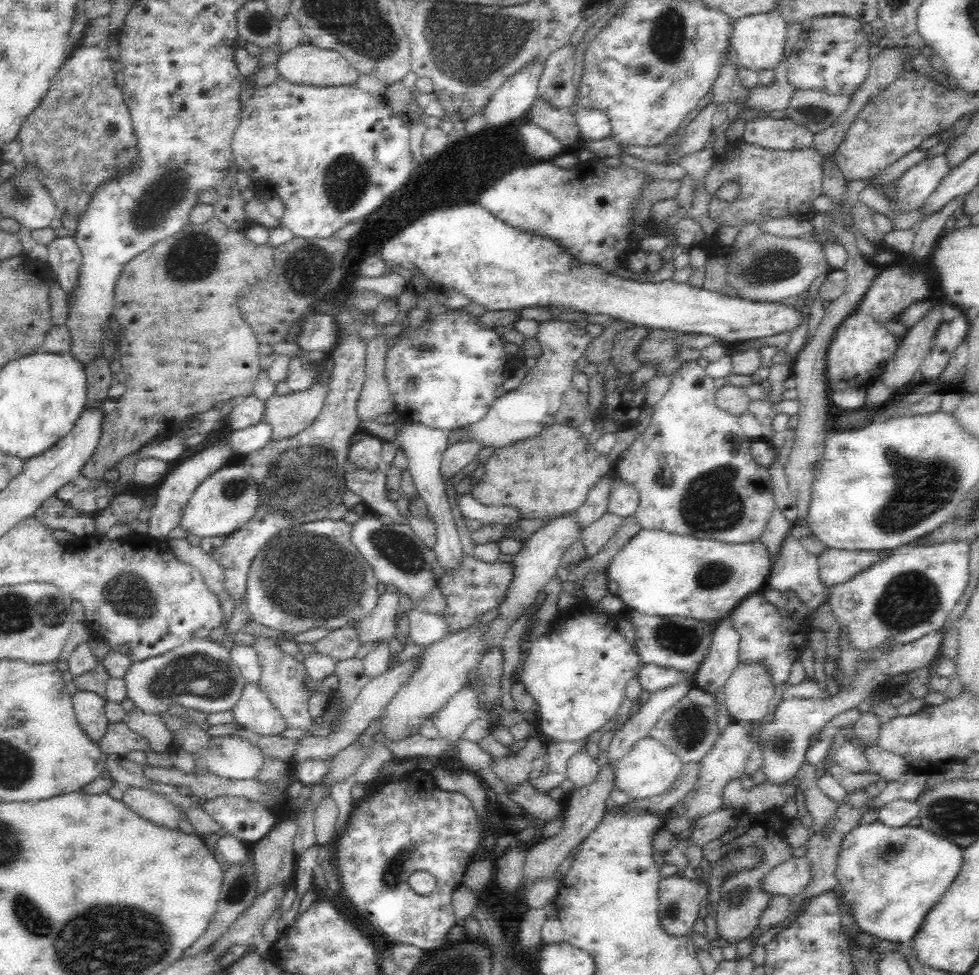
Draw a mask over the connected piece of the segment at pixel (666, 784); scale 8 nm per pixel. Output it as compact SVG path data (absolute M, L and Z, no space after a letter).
M647 735L632 746L615 768L615 789L626 793L630 801L651 798L666 792L678 780L684 766L686 763L682 758L676 757L668 747Z

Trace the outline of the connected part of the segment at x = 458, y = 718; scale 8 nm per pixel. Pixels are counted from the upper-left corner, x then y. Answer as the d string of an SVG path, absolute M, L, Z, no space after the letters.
M465 683L437 712L435 727L440 732L440 737L447 738L456 745L456 741L463 738L467 724L480 716L475 691Z

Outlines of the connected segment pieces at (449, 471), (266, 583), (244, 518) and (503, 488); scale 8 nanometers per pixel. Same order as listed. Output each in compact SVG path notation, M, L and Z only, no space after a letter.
M469 440L469 442L457 441L449 444L442 456L440 464L441 476L443 478L455 476L475 458L478 458L481 449L481 443L474 440Z
M322 519L277 533L254 557L246 576L246 612L266 628L300 634L313 628L337 629L360 622L377 606L373 568L352 542L353 524Z
M243 465L220 467L194 489L183 512L179 526L187 535L200 539L210 536L228 536L243 527L259 505L259 486L245 471Z
M550 424L540 435L536 435L520 443L511 443L508 447L496 448L484 462L484 473L471 488L472 497L486 506L510 506L519 512L518 519L548 519L558 515L575 512L587 499L588 493L600 474L614 471L608 462L607 455L594 449L587 443L588 436L577 428L563 424Z

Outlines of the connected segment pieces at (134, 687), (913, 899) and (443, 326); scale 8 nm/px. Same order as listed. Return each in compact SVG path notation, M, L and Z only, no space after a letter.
M210 638L194 639L160 656L132 661L122 676L126 697L136 709L160 716L170 712L174 705L194 708L206 714L231 710L240 700L247 680L242 676L240 667L231 659L229 651L229 645L221 646Z
M877 821L851 829L841 842L836 877L860 930L893 943L910 943L930 908L958 877L963 849L920 826L890 828Z
M444 310L444 314L436 315L432 326L410 334L400 344L386 351L385 375L395 410L402 421L418 421L449 431L482 420L492 404L505 394L502 384L514 373L516 362L513 356L504 351L504 340L494 330L478 326L474 316L468 312Z

